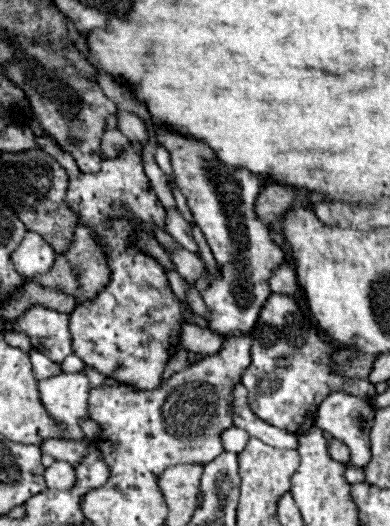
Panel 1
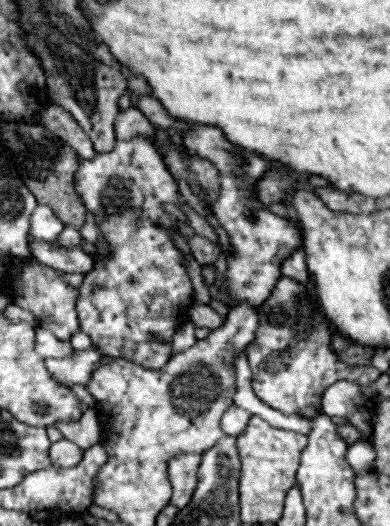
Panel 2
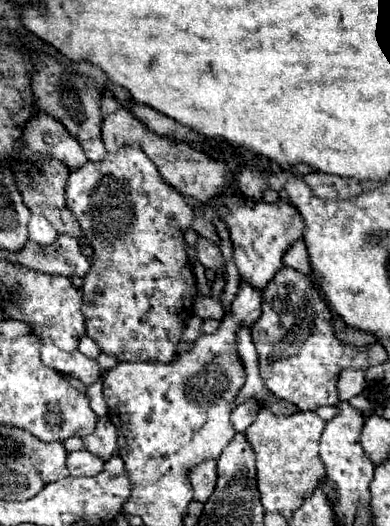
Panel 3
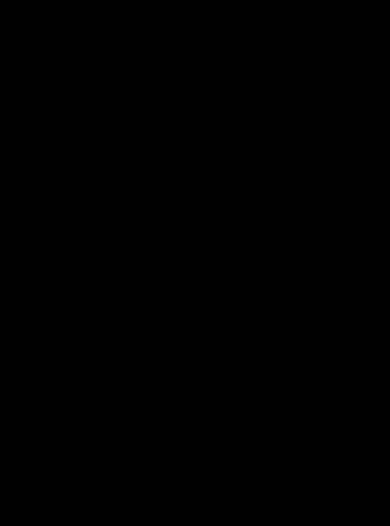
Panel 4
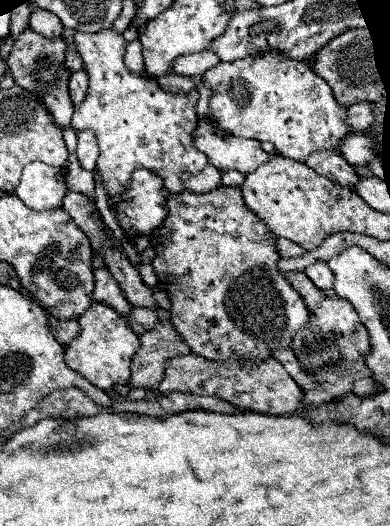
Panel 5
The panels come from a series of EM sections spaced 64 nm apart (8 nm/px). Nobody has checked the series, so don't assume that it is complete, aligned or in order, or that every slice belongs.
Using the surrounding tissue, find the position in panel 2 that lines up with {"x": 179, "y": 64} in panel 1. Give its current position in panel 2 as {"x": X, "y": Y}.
{"x": 193, "y": 43}

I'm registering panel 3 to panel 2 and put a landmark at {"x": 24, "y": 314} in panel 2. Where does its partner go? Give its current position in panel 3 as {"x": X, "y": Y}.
{"x": 29, "y": 326}

